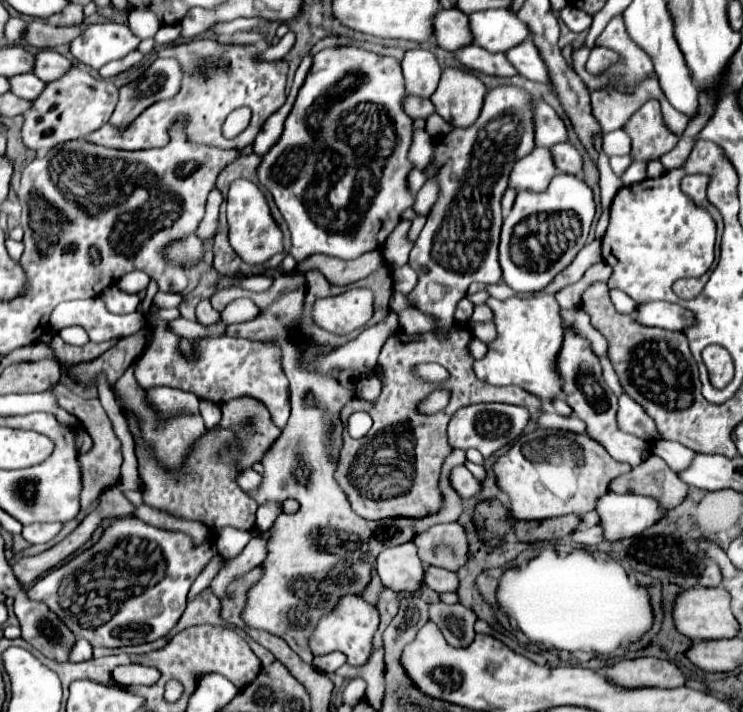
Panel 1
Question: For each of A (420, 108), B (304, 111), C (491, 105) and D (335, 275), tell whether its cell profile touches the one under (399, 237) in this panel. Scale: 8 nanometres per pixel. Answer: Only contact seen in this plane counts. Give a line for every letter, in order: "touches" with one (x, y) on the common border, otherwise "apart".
A: apart
B: touches (390, 232)
C: touches (410, 251)
D: touches (383, 257)

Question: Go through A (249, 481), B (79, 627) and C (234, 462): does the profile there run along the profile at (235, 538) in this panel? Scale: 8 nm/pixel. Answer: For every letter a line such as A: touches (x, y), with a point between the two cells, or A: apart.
A: apart
B: touches (216, 545)
C: touches (235, 528)

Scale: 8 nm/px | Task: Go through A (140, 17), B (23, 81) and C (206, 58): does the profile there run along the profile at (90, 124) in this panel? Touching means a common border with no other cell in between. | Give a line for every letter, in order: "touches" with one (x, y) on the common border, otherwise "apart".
A: apart
B: touches (40, 93)
C: touches (96, 130)

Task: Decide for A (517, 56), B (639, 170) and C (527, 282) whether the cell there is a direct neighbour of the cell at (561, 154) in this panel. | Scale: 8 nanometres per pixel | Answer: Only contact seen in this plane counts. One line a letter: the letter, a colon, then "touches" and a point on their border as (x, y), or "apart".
A: apart
B: apart
C: touches (569, 173)

